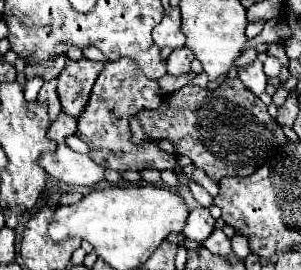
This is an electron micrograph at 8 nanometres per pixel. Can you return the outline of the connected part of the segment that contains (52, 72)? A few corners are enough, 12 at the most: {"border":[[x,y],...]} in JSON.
{"border":[[67,55],[47,63],[27,63],[25,77],[39,75],[45,81],[55,79],[65,67]]}

